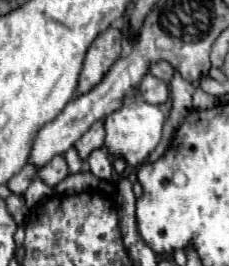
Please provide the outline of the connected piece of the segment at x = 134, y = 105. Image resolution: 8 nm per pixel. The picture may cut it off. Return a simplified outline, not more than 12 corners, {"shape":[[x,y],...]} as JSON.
{"shape":[[133,94],[105,118],[105,148],[137,166],[157,148],[165,114]]}

